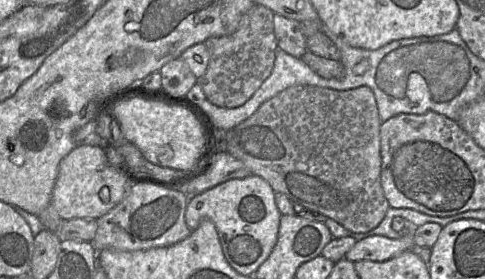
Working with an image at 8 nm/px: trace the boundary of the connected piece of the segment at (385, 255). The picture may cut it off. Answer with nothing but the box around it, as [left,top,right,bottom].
[344,235,414,263]

